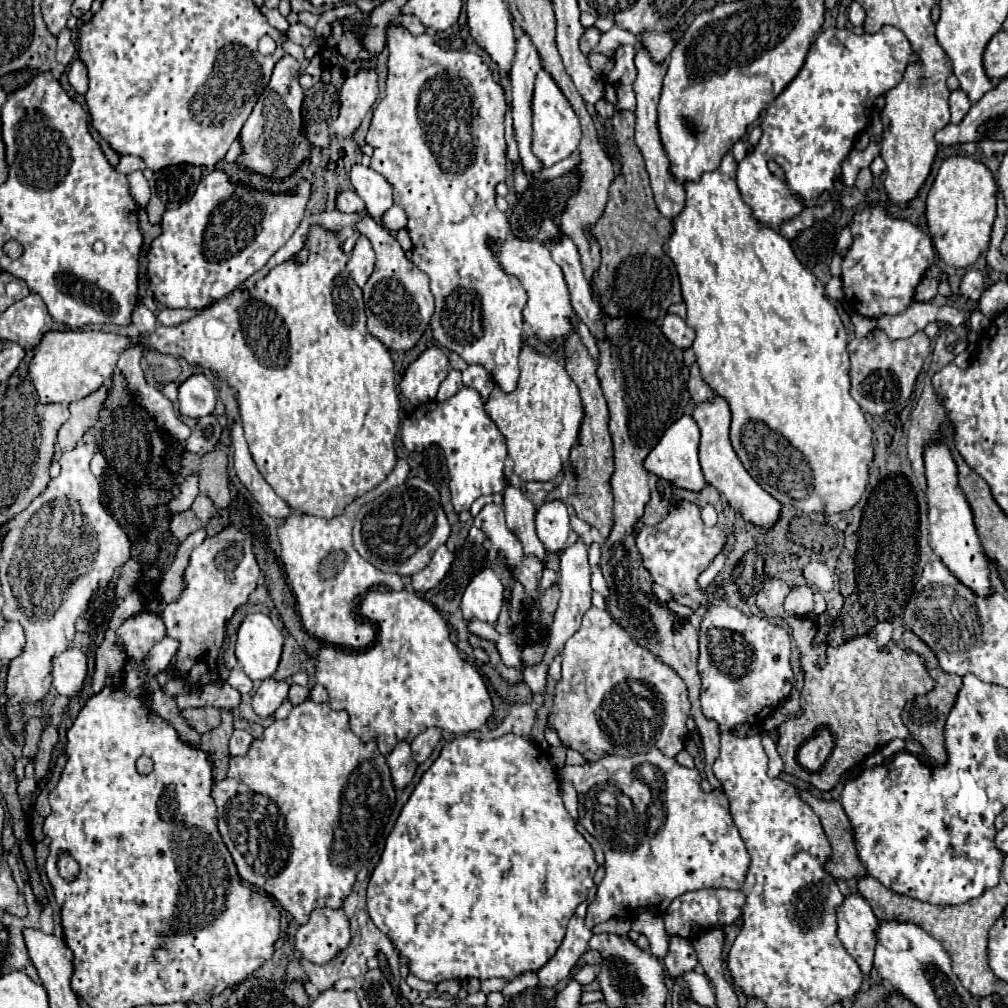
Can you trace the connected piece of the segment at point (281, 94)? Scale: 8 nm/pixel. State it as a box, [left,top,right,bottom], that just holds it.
[239,54,309,178]

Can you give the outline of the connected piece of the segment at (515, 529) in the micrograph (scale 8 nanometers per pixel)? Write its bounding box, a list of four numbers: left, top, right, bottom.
[503,484,547,564]

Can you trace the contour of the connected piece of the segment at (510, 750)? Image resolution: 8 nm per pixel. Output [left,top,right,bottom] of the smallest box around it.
[367,734,597,982]

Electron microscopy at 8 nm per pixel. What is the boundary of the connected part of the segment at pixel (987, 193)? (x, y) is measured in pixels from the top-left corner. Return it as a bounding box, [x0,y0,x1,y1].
[927,156,997,268]

